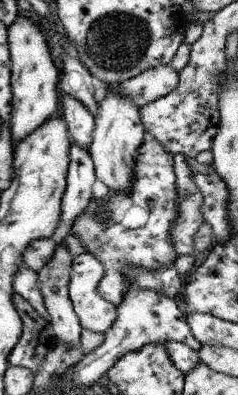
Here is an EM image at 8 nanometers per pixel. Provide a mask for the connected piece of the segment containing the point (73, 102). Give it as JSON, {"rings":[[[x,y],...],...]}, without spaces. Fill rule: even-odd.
{"rings":[[[62,94],[62,117],[66,120],[71,141],[88,153],[93,140],[95,117],[80,100]]]}

